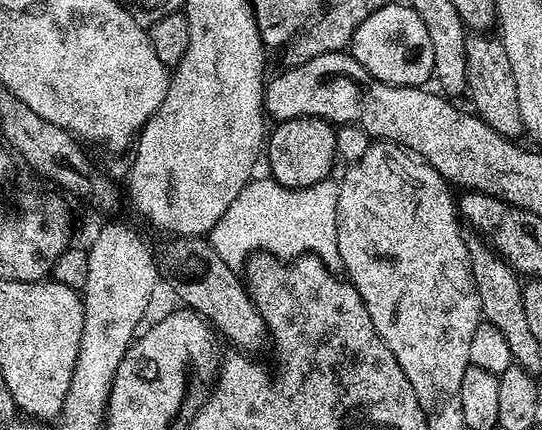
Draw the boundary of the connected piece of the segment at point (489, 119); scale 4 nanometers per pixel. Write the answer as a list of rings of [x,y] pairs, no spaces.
[[[471,34],[465,46],[467,55],[467,92],[475,105],[474,111],[497,134],[508,138],[519,138],[524,135],[521,122],[521,110],[517,110],[517,85],[513,82],[513,66],[509,66],[509,54],[505,54],[502,40],[491,34]]]

